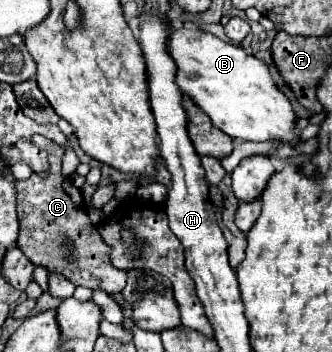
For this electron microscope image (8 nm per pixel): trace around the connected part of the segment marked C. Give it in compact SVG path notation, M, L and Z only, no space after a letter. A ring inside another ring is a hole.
M36 136L32 138L32 142L48 152L50 170L48 174L32 174L28 180L16 182L20 222L18 248L34 266L44 266L48 272L62 274L76 286L104 290L108 296L116 298L116 304L122 308L124 316L132 318L132 306L122 298L122 290L126 286L126 272L116 270L112 266L108 258L108 246L104 246L102 238L92 228L92 222L86 214L82 192L60 174L60 160L64 150L52 140L46 140L44 136Z

